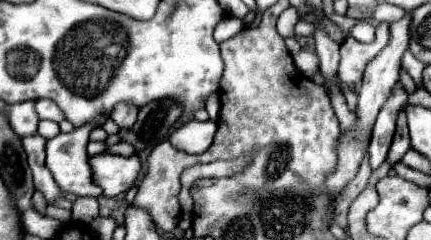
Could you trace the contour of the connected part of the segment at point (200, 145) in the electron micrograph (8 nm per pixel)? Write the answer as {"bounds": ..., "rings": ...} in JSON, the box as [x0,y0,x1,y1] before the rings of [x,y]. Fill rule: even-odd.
{"bounds":[170,119,216,155],"rings":[[[190,119],[172,131],[170,143],[180,151],[186,151],[190,155],[198,155],[198,153],[204,153],[212,145],[214,133],[216,133],[214,121],[202,123],[202,121]]]}

